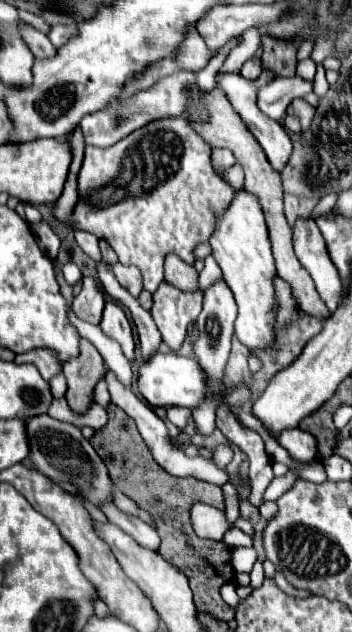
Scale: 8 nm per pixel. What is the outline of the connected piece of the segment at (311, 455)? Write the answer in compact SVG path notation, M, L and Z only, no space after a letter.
M284 429L276 437L276 441L298 461L308 463L316 459L316 441L310 433L300 429Z

